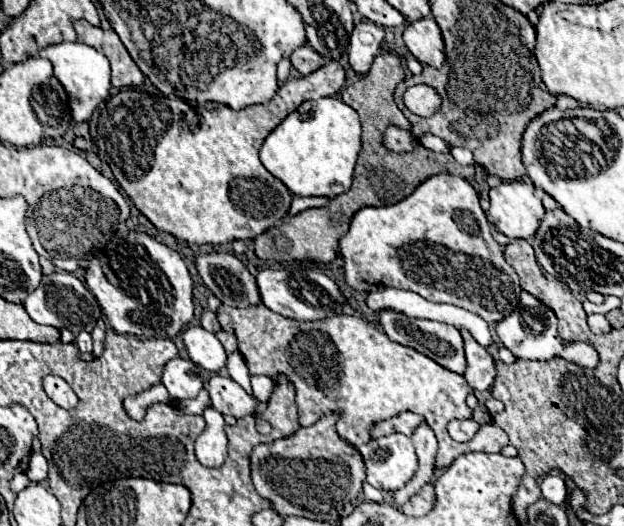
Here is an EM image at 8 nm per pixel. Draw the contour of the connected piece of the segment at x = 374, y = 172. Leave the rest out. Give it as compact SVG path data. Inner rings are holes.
M381 53L375 57L369 75L343 87L341 99L359 113L361 127L363 127L363 145L355 165L353 185L347 193L333 197L325 207L301 211L295 217L289 217L279 225L275 225L273 229L267 229L265 233L257 235L255 255L259 259L275 259L275 261L311 259L317 263L329 263L337 257L339 239L349 231L349 221L359 209L367 205L373 205L373 207L393 205L405 199L407 195L411 195L425 179L437 173L451 173L463 179L469 179L475 175L473 165L463 167L449 153L443 155L443 153L433 153L429 149L419 149L419 147L411 153L393 153L383 145L383 131L387 125L399 125L409 129L409 121L405 119L403 113L399 113L393 101L393 91L397 83L401 83L403 79L405 79L405 73L399 57L393 53Z

